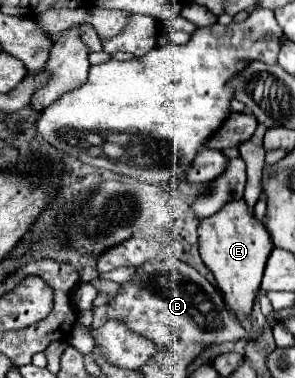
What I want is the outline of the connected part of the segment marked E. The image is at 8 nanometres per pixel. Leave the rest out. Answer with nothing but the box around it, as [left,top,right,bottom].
[198,199,274,321]

